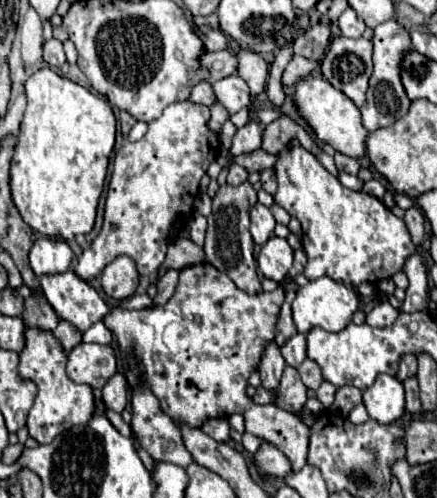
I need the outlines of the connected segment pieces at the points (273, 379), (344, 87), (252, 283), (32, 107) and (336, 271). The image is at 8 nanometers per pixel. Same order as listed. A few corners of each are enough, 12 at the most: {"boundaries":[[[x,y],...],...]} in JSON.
{"boundaries":[[[275,343],[267,345],[259,367],[263,387],[277,391],[285,359]],[[337,37],[321,61],[323,77],[357,107],[373,73],[373,43]],[[251,183],[223,185],[207,217],[205,261],[249,295],[261,291]],[[49,67],[11,161],[25,223],[89,233],[117,122]],[[301,145],[275,203],[299,219],[307,279],[399,273],[415,245],[377,197]]]}

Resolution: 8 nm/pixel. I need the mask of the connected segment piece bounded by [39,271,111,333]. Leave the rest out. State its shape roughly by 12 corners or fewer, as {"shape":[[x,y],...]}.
{"shape":[[73,271],[39,283],[55,313],[81,333],[111,311]]}

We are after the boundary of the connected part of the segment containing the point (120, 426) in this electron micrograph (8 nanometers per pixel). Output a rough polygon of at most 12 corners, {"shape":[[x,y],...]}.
{"shape":[[107,409],[105,417],[121,435],[129,437],[131,427],[119,413]]}

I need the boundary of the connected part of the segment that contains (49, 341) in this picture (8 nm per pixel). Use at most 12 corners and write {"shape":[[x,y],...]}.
{"shape":[[27,329],[19,373],[39,387],[29,435],[51,443],[93,417],[51,331]]}

